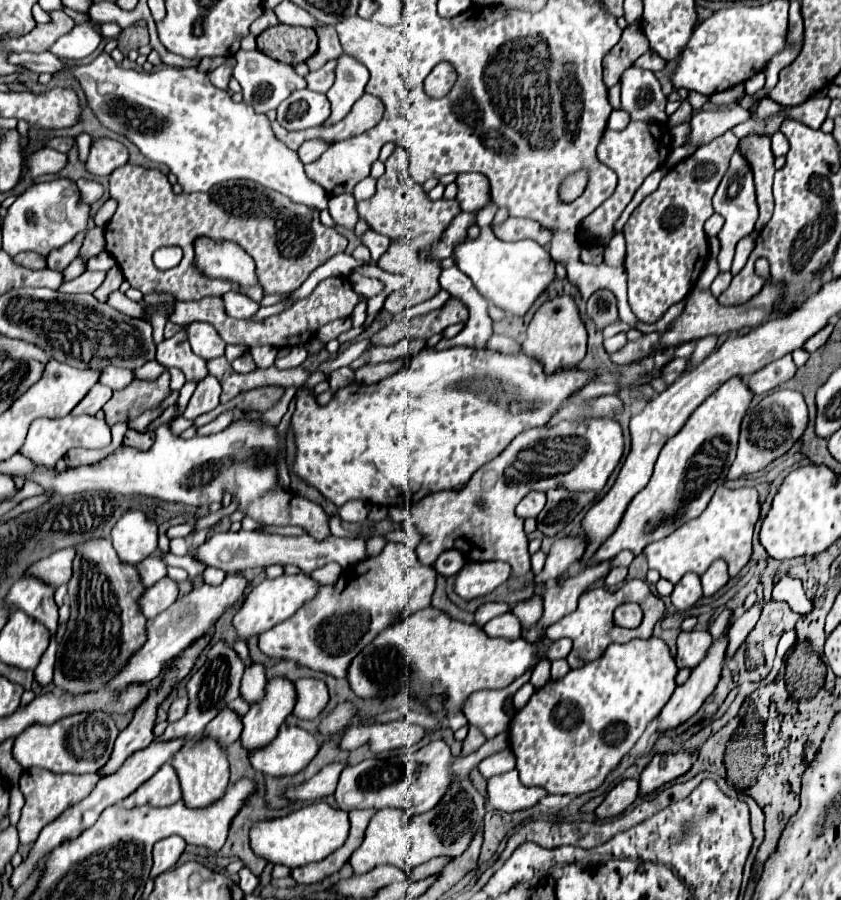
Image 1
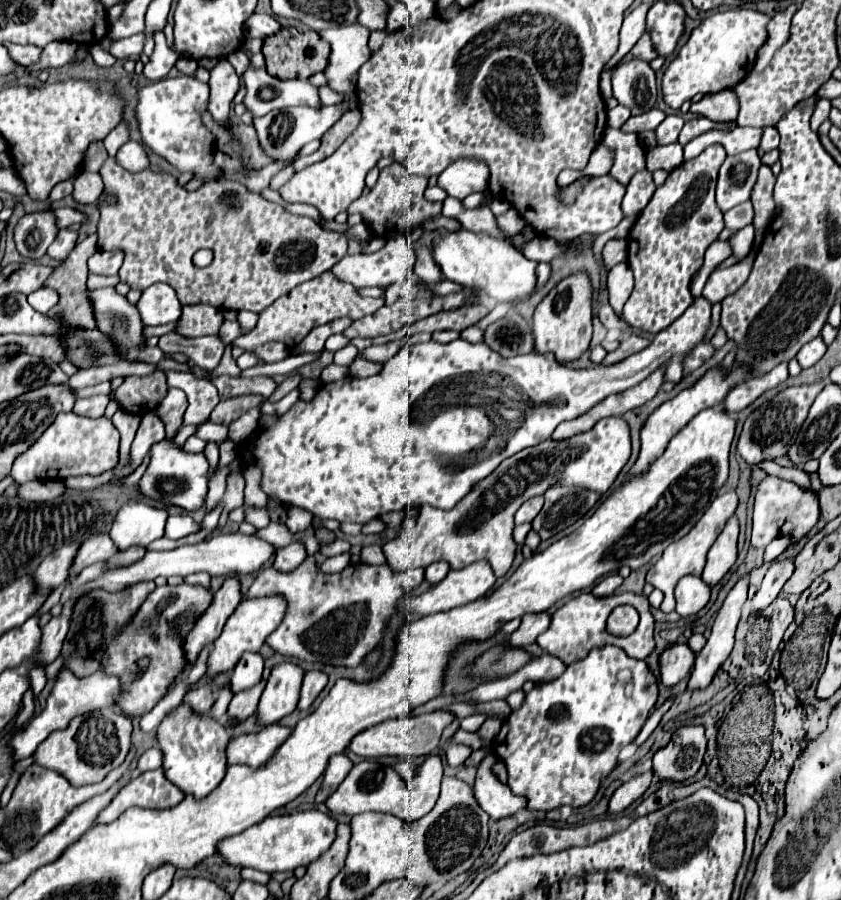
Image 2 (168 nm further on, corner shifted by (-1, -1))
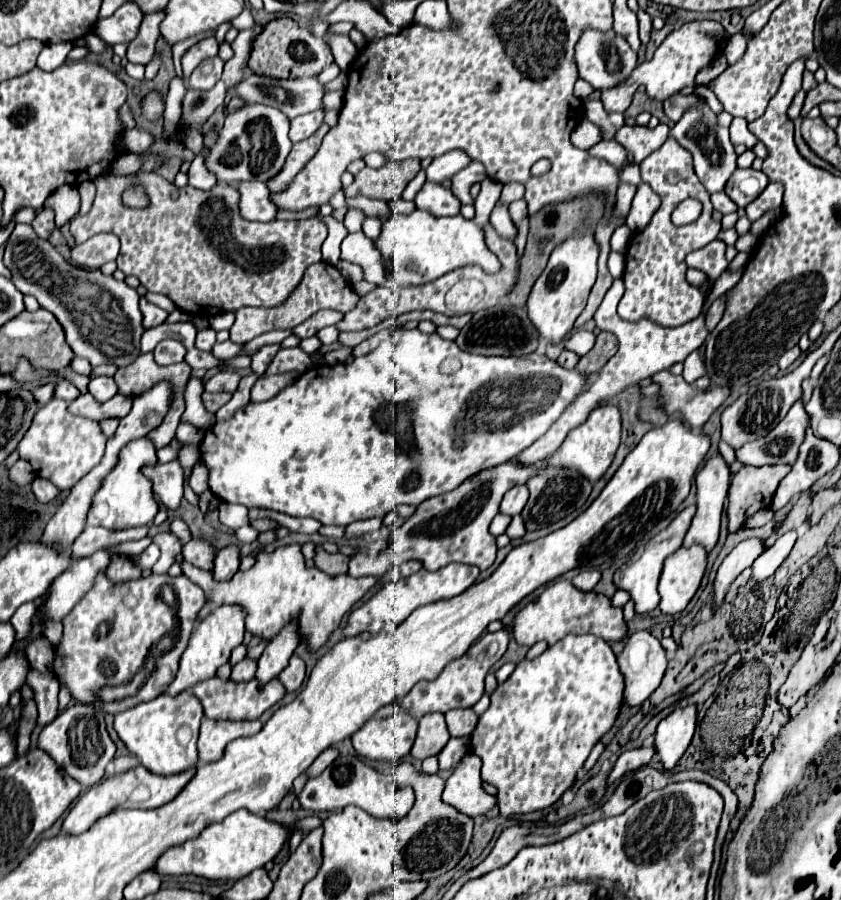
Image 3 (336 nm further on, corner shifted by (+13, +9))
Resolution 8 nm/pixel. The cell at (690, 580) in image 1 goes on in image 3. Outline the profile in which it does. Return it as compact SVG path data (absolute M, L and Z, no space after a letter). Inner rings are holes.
M702 547L678 549L664 561L658 593L662 597L662 613L676 615L686 609L690 599L696 595L702 575L706 569L706 553Z

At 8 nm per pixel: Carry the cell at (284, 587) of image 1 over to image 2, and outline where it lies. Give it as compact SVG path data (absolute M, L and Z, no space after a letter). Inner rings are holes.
M264 597L264 599L254 599L254 601L242 601L238 605L238 609L234 611L234 615L226 621L220 637L214 641L214 647L208 655L208 663L206 663L206 679L212 681L216 675L220 673L228 673L236 667L236 663L240 661L242 653L252 651L258 653L260 647L264 645L266 637L280 625L282 621L282 613L286 611L286 601L282 601L282 597Z

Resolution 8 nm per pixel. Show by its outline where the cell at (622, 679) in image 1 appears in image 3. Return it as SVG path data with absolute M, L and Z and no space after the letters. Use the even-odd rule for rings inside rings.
M568 635L540 657L520 661L514 673L492 693L488 711L480 717L470 749L482 759L482 779L498 789L500 815L530 813L556 803L576 781L592 747L616 723L624 699L624 675L616 663L616 655L608 641L596 635Z

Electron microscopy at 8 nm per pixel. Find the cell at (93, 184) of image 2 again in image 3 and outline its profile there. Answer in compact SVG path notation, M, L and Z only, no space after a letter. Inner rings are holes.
M58 187L52 197L46 199L46 207L52 207L56 213L56 225L62 227L66 221L74 219L80 209L80 193L76 187Z

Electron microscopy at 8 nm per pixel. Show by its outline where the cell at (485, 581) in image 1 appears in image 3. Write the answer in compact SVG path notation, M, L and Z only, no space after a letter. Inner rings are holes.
M448 563L446 567L440 567L440 571L424 571L420 569L418 573L394 581L394 583L386 583L368 603L364 603L362 607L354 609L350 613L348 619L348 627L344 629L346 637L358 635L362 631L370 631L370 633L392 633L394 627L398 623L402 623L416 607L440 601L440 599L448 599L452 595L460 595L462 591L466 591L476 579L478 579L480 569L472 567L472 565L462 565L462 563Z

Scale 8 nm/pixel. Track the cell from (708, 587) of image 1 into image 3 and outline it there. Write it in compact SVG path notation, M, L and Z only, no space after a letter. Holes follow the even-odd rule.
M714 455L706 467L696 475L698 501L696 515L684 537L684 547L702 545L710 553L718 543L720 519L724 511L726 493L730 487L730 469L722 455Z

